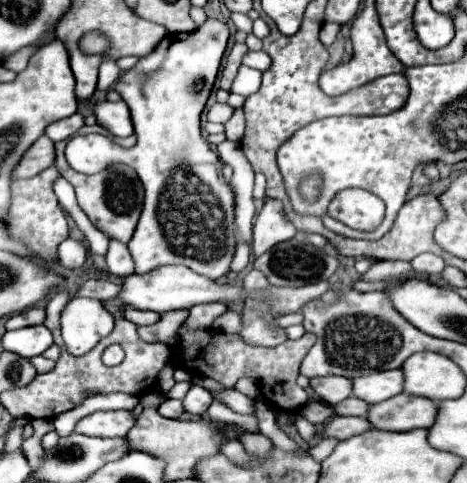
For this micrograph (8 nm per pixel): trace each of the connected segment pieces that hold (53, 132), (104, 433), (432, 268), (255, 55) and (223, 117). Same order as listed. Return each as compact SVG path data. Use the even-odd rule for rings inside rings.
M79 114L74 115L57 121L49 125L45 130L45 135L48 136L53 142L62 141L75 135L78 130L85 125L85 118Z
M96 411L92 415L82 417L76 423L74 433L90 437L122 437L134 426L133 415L132 411Z
M424 253L424 255L418 255L414 261L412 261L412 267L418 271L418 273L442 273L446 263L442 257L438 255L432 255L432 253Z
M248 51L242 59L242 65L246 67L254 67L254 69L268 69L270 65L270 57L264 51Z
M214 103L210 109L208 109L208 121L212 123L226 123L232 115L232 107L230 105L224 105L224 103Z

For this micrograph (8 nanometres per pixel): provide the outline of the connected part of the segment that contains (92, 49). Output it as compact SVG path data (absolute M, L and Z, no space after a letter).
M99 31L86 33L80 39L80 48L86 54L102 54L108 49L109 43L107 37L104 37Z

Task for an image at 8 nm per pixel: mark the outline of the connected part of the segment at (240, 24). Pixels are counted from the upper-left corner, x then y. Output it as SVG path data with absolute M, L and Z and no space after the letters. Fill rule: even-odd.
M232 13L232 15L230 15L230 19L232 19L232 23L236 25L236 29L242 29L242 31L246 31L246 33L250 33L250 31L252 31L252 19L250 19L248 15Z

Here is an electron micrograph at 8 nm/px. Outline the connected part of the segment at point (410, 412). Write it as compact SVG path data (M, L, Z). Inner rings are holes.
M400 393L382 403L370 405L366 415L370 427L382 431L412 431L418 427L430 427L434 417L434 401L408 393Z

